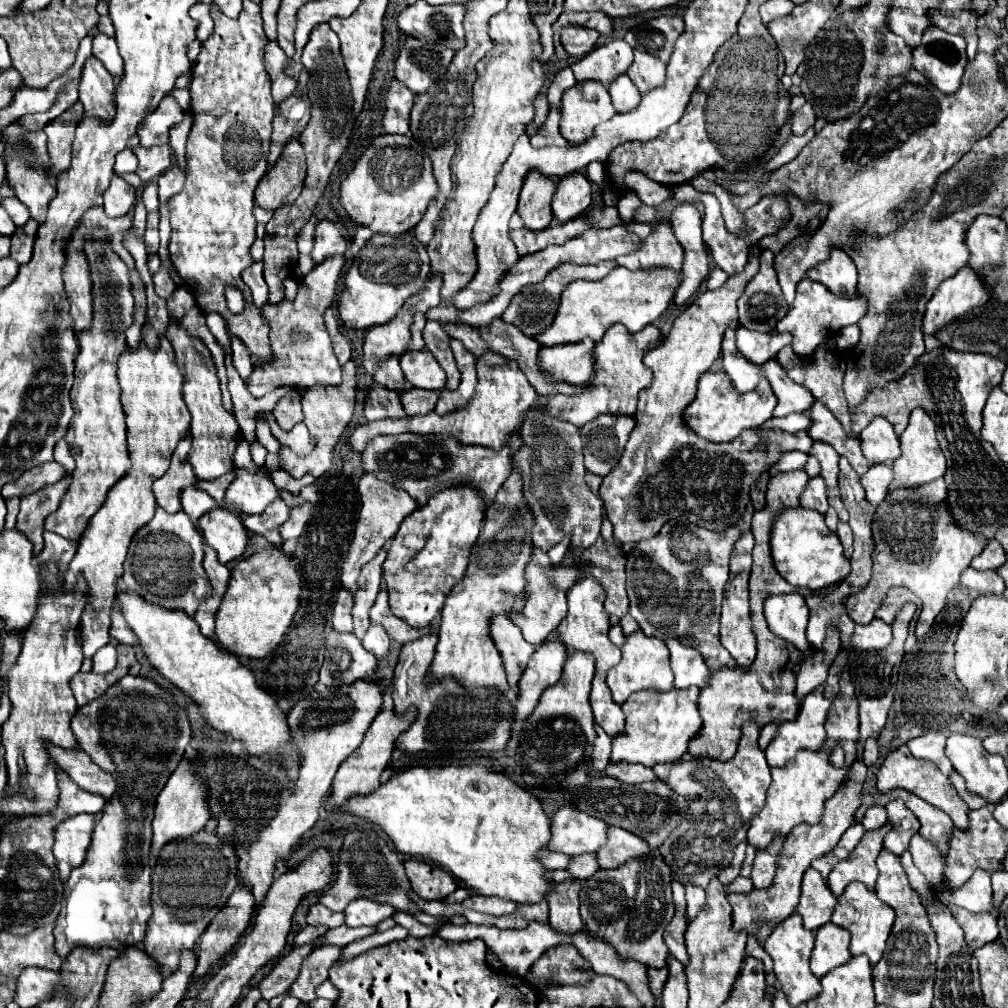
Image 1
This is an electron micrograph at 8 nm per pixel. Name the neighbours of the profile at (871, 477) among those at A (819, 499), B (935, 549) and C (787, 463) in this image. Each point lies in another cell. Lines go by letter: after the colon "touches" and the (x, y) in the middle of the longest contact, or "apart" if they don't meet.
A: apart
B: touches (883, 498)
C: apart

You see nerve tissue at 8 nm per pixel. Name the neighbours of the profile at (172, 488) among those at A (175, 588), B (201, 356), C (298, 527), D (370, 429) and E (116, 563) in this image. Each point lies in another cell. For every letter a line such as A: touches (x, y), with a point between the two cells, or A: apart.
A: touches (168, 511)
B: touches (189, 461)
C: apart
D: apart
E: touches (165, 472)

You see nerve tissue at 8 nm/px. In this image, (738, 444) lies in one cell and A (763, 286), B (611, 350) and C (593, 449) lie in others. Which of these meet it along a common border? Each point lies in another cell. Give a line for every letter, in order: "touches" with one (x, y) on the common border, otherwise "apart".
A: touches (745, 288)
B: touches (650, 381)
C: touches (625, 445)

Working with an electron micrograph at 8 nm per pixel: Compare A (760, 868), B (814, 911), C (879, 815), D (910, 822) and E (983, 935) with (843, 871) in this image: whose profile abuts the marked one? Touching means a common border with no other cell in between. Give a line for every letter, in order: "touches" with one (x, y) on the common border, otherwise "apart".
A: apart
B: touches (830, 889)
C: touches (877, 828)
D: touches (886, 833)
E: apart

